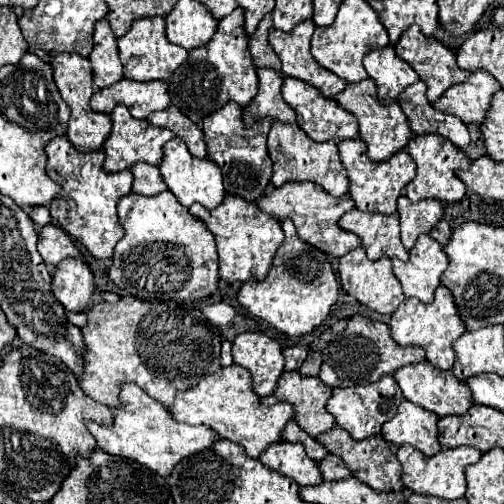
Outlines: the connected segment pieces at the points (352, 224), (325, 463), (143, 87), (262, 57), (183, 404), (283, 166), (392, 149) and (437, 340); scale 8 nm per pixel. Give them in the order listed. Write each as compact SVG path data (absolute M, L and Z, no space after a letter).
M353 208L345 216L341 216L339 224L343 230L353 232L361 238L361 244L369 260L379 260L387 256L405 262L409 256L399 238L397 214L373 214L373 212L359 212Z
M327 454L325 460L319 462L319 470L321 470L323 480L341 480L341 478L351 476L347 466L337 456L333 456L333 454Z
M123 78L105 90L97 90L91 96L91 108L93 112L111 114L111 110L117 104L125 104L133 118L141 120L157 110L165 110L171 100L167 94L167 84L163 80L151 80L151 82L133 82L129 78Z
M267 14L259 22L257 32L249 40L249 52L251 52L251 58L253 58L255 68L273 68L273 70L277 70L283 76L281 62L279 62L279 58L275 56L273 48L267 42L267 32L269 32L271 26L273 26L273 20L271 20L271 14Z
M237 364L219 368L215 374L201 378L197 386L187 388L185 392L177 392L177 402L169 406L169 412L177 422L203 424L211 428L219 438L243 444L251 458L259 458L267 446L279 442L281 430L293 418L293 408L285 402L263 406L259 396L253 392L249 372Z
M273 122L269 138L267 138L267 146L269 146L269 156L273 160L271 184L275 188L287 182L313 182L313 184L319 184L323 190L327 190L327 194L335 198L349 192L349 178L339 160L337 144L333 140L319 144L309 140L309 136L305 136L305 132L301 132L297 124Z
M373 80L347 84L345 90L335 96L335 102L341 104L343 108L347 108L347 112L351 112L357 118L359 138L367 146L367 156L371 158L371 162L385 162L385 160L389 160L395 152L403 150L407 146L407 142L411 140L411 136L413 136L413 132L411 132L411 128L407 124L407 118L403 116L399 104L391 102L391 104L383 106L379 102L377 88L375 88Z
M439 286L435 290L435 300L431 304L423 304L417 298L403 300L403 304L391 314L389 330L391 330L391 338L399 346L419 346L425 350L425 358L433 366L437 366L441 370L451 370L451 366L455 362L455 352L453 352L451 344L465 332L465 324L457 314L451 290Z

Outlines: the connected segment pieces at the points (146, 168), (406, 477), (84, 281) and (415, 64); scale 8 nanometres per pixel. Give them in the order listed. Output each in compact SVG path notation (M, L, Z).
M137 162L137 164L133 164L131 172L133 172L133 192L135 194L155 196L155 194L167 190L157 166L151 166L147 162Z
M401 446L397 450L397 460L403 466L403 482L405 486L415 494L427 494L427 496L439 496L445 500L457 500L465 494L465 466L475 464L481 458L481 452L471 446L461 446L453 450L441 450L439 454L427 458L413 446Z
M77 258L59 262L53 274L53 294L65 310L83 312L93 296L95 284L89 266Z
M417 26L407 28L407 30L401 34L399 42L393 46L393 50L395 50L395 54L397 54L401 60L405 60L411 68L415 68L415 72L419 74L419 78L427 84L427 100L429 100L431 104L433 104L449 86L459 84L459 82L465 82L465 80L471 76L469 72L465 72L465 70L461 70L461 68L457 66L455 54L453 54L449 48L445 48L441 42L437 42L437 40L433 40L433 38L423 36Z

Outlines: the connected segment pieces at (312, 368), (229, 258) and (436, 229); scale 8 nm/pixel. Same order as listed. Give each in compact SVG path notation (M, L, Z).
M309 352L309 356L305 358L303 366L299 368L299 374L303 374L303 376L317 376L319 366L321 366L321 354L319 352Z
M227 196L213 210L207 210L201 204L193 204L189 212L197 220L201 220L207 226L207 230L215 236L221 280L233 284L233 282L247 282L251 278L263 280L267 276L277 246L283 242L283 230L279 220L261 212L253 202L239 200L239 196Z
M439 220L435 226L433 226L433 230L429 232L441 246L451 238L451 228L449 228L449 224L445 222L445 220Z

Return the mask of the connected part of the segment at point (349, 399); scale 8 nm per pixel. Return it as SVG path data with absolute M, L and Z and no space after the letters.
M381 376L377 382L367 386L349 386L349 388L333 388L331 398L327 400L325 408L329 414L333 414L335 424L349 432L353 440L365 440L369 436L381 434L381 426L391 420L397 412L397 406L401 404L403 394L393 376Z

